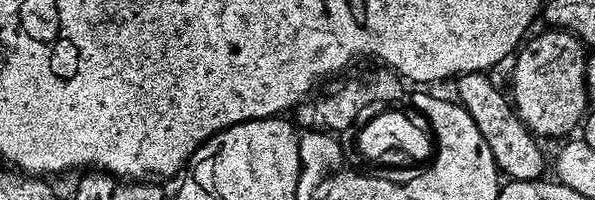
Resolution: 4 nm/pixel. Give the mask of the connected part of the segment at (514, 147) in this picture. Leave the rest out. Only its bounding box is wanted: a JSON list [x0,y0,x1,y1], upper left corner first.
[456,72,544,181]

